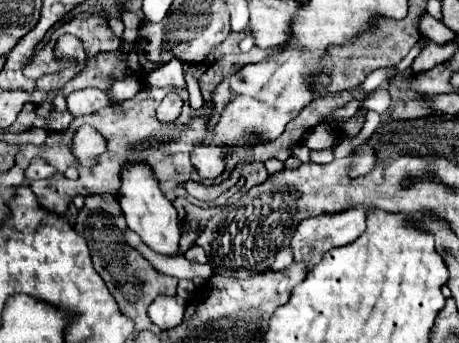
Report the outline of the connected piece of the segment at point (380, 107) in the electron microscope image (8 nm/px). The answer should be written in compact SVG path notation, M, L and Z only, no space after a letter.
M389 81L382 83L364 102L362 109L384 113L391 107L392 101L389 94Z

